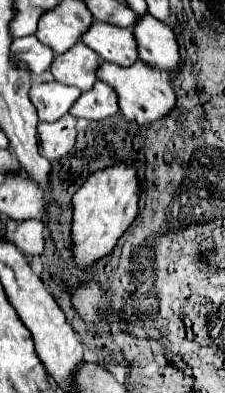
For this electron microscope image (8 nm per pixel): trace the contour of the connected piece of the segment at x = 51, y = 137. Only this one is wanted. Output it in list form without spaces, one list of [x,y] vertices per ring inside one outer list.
[[[65,114],[53,124],[39,122],[39,152],[51,162],[69,154],[75,144],[75,124],[77,118],[71,114]]]

